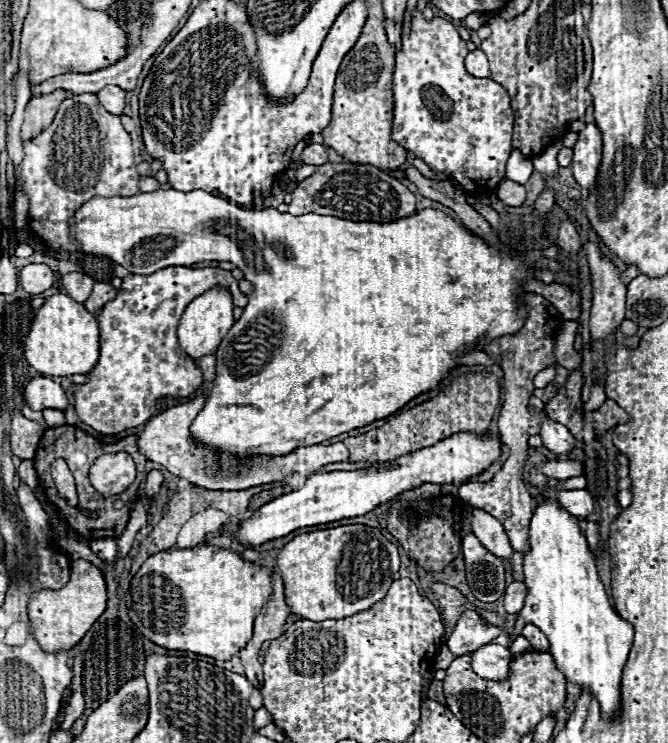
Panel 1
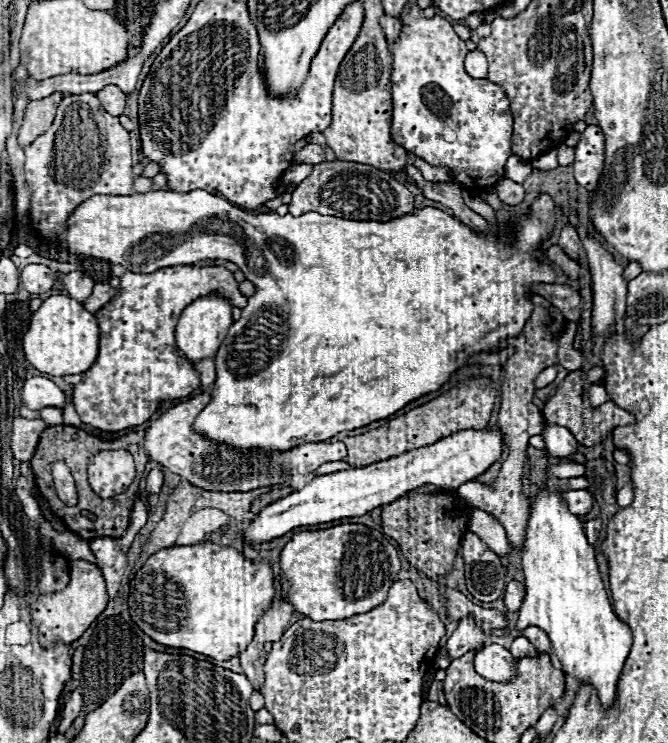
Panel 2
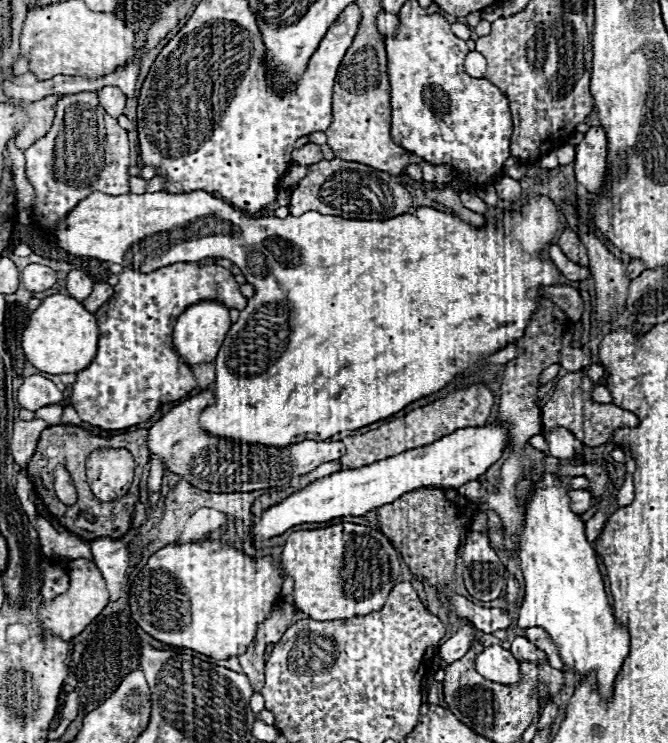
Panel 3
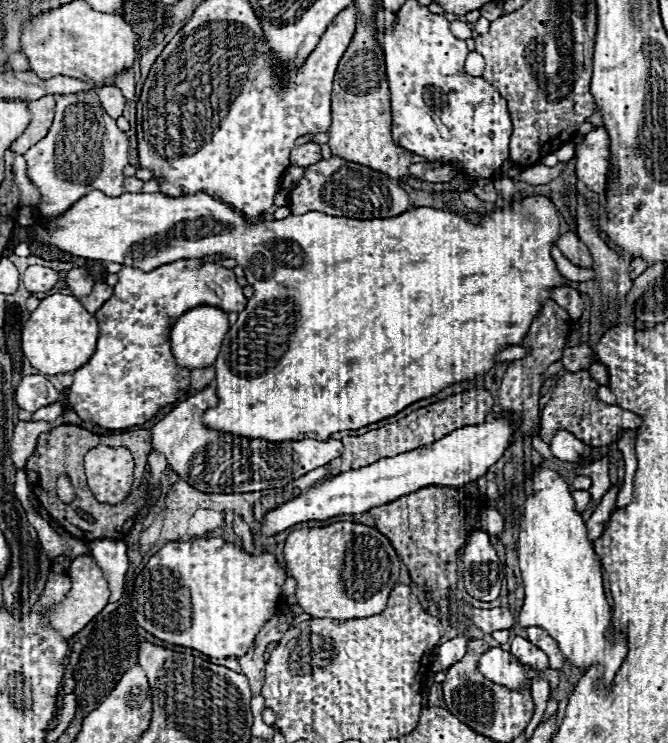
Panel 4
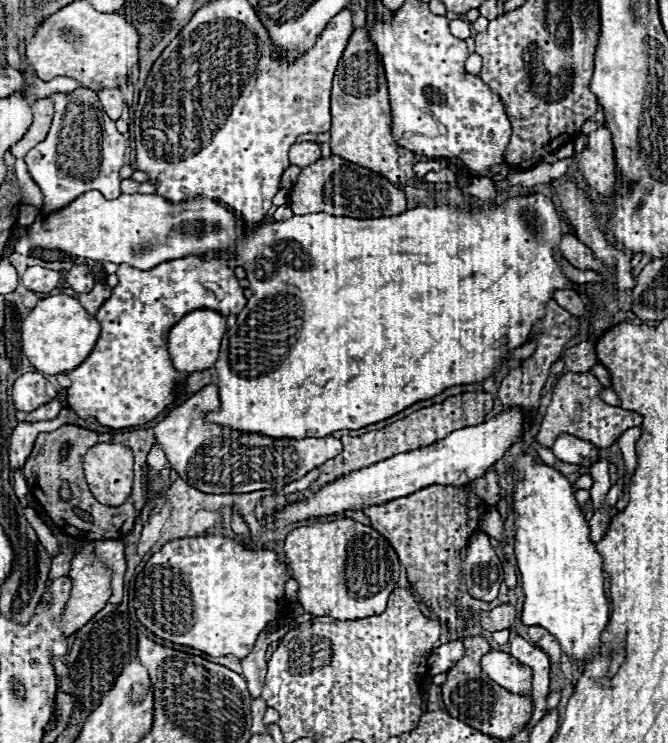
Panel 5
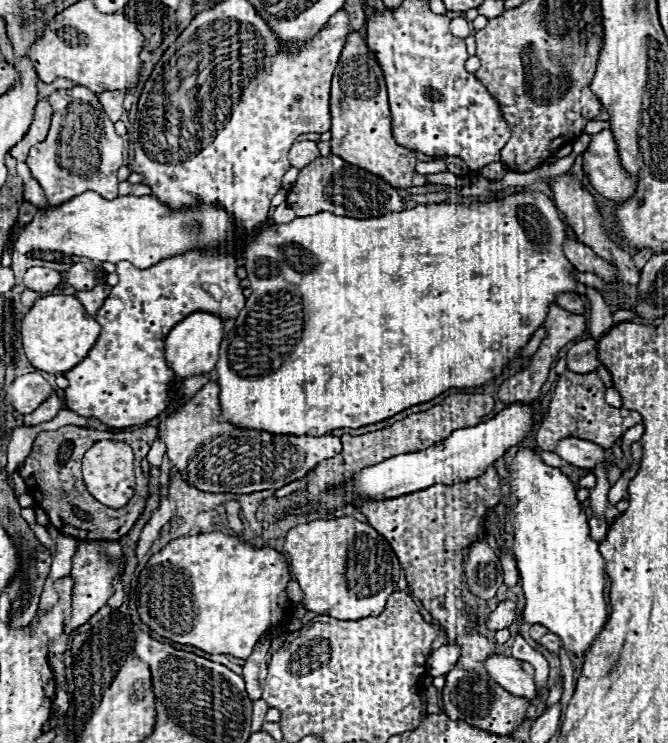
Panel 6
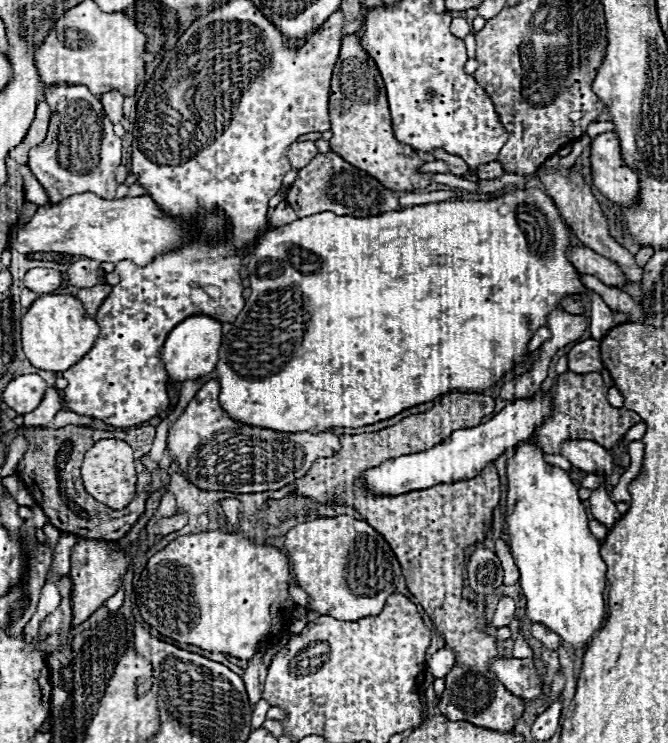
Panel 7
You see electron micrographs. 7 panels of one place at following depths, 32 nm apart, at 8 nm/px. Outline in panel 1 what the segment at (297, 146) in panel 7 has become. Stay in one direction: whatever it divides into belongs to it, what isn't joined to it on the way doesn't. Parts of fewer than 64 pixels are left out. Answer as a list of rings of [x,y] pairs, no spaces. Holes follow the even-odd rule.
[[[310,144],[310,146],[306,146],[304,152],[302,152],[302,160],[304,160],[306,164],[312,164],[312,166],[326,164],[326,162],[328,162],[326,146],[324,146],[324,144]]]

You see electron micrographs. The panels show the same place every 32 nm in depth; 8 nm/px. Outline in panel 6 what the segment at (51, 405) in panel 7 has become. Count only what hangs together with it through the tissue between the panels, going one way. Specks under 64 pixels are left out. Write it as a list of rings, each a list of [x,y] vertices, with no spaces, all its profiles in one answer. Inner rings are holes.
[[[52,394],[52,396],[50,396],[44,404],[40,404],[34,412],[30,412],[30,414],[24,416],[24,424],[40,424],[40,422],[48,422],[48,420],[52,420],[52,418],[58,414],[60,408],[62,408],[60,398],[58,398],[56,394]]]

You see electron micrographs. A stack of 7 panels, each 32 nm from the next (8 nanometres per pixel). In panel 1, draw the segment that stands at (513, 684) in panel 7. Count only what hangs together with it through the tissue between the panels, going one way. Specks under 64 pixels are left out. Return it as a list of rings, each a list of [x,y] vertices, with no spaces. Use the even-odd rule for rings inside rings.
[[[486,644],[472,652],[472,670],[486,680],[504,680],[508,678],[508,664],[512,652],[500,644]]]

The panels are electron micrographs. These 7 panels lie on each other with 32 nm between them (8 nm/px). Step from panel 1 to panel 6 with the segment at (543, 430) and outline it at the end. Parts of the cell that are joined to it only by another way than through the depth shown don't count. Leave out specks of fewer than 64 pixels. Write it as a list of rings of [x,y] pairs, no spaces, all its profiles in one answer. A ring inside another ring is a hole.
[[[566,436],[556,444],[554,450],[562,460],[566,460],[568,464],[574,464],[578,468],[586,468],[592,470],[594,466],[606,462],[604,458],[604,450],[600,446],[596,446],[594,442],[588,440],[580,440],[580,438],[572,438]]]

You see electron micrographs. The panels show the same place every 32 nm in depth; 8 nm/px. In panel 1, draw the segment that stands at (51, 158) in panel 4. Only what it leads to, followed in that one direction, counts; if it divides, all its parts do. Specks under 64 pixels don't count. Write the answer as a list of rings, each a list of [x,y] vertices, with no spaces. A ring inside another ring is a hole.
[[[94,94],[66,98],[54,122],[44,132],[24,142],[20,180],[30,202],[28,224],[56,252],[78,250],[70,220],[80,204],[92,200],[92,196],[134,196],[140,192],[140,178],[130,134],[124,130],[120,116],[112,116],[100,108]]]

